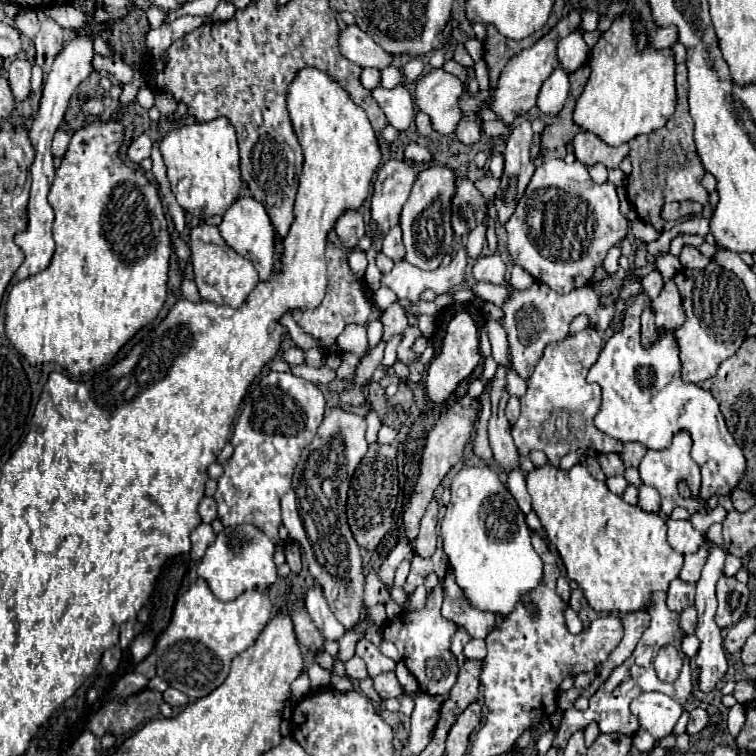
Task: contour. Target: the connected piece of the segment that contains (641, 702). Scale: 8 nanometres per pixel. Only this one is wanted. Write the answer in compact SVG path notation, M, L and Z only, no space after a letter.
M642 692L632 700L630 712L640 720L640 728L660 740L672 734L678 718L682 716L682 706L666 694Z

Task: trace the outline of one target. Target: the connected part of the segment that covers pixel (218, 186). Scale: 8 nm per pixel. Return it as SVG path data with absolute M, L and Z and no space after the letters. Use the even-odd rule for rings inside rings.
M226 118L212 122L194 122L170 130L162 142L160 152L168 168L168 180L178 204L196 218L210 218L224 214L226 208L236 200L242 180L238 166L238 144L234 126ZM186 182L184 186L180 186Z

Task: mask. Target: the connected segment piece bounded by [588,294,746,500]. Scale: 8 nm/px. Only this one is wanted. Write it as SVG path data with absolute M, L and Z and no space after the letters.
M638 294L634 304L626 308L622 328L606 342L604 350L600 352L596 364L588 372L588 382L596 382L602 386L602 406L594 418L594 424L598 430L608 434L614 440L620 442L640 442L650 450L664 450L670 446L670 440L680 432L686 430L692 436L694 448L692 448L692 460L700 466L702 472L702 486L700 486L700 498L708 500L712 496L730 496L732 490L738 486L738 482L744 476L746 460L742 450L736 446L732 434L728 432L724 424L724 416L718 408L718 402L708 390L702 390L696 384L684 384L680 378L680 352L674 336L670 332L662 332L658 342L650 348L642 348L640 344L640 312L650 304L650 300L644 294Z

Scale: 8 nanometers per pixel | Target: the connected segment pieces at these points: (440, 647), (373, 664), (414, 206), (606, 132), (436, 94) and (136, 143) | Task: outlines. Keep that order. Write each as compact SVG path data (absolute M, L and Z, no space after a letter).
M436 586L428 594L426 606L422 610L404 612L396 620L392 620L382 632L382 638L392 640L396 644L396 648L400 650L402 660L408 666L408 670L414 674L414 678L418 680L420 690L430 696L448 694L458 678L458 674L456 674L458 664L456 664L454 656L450 654L450 638L454 636L458 626L440 614L440 606L442 606L442 588Z
M362 638L358 644L356 644L356 654L366 662L368 666L368 674L374 678L378 674L384 674L384 672L392 672L396 668L396 662L388 656L384 656L380 652L378 646L374 646L372 642L368 642L366 638Z
M432 166L420 172L412 186L412 194L404 204L400 226L406 246L406 262L420 270L436 270L442 258L452 250L452 226L450 226L450 196L454 194L456 174L442 166Z
M628 12L618 16L600 36L588 66L592 74L576 100L574 124L592 132L608 146L620 146L640 134L650 134L662 128L674 114L676 88L672 52L654 50L652 46L638 52L632 34L632 16Z
M430 70L418 82L414 90L416 108L430 116L432 130L438 134L452 134L462 112L458 108L458 96L462 94L464 84L450 76L448 72Z
M142 134L142 136L138 136L136 140L132 140L132 144L128 146L126 156L128 156L130 162L140 164L144 158L150 156L150 148L152 148L152 140L150 140L150 136L148 136L148 134Z

